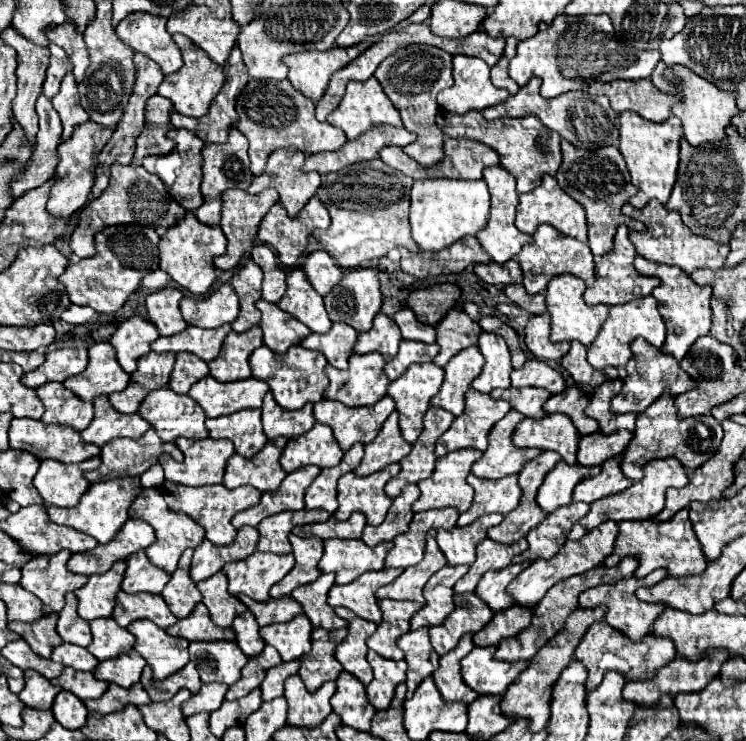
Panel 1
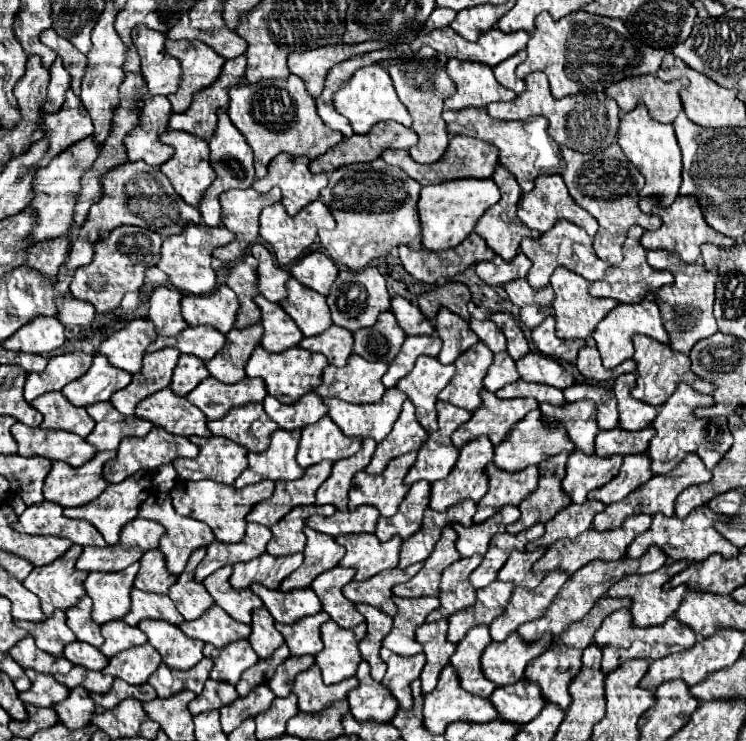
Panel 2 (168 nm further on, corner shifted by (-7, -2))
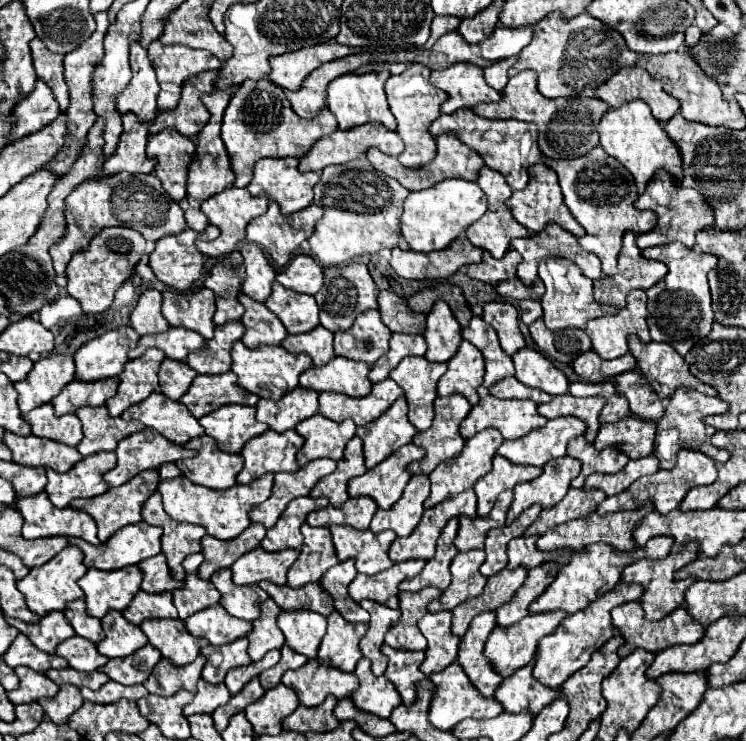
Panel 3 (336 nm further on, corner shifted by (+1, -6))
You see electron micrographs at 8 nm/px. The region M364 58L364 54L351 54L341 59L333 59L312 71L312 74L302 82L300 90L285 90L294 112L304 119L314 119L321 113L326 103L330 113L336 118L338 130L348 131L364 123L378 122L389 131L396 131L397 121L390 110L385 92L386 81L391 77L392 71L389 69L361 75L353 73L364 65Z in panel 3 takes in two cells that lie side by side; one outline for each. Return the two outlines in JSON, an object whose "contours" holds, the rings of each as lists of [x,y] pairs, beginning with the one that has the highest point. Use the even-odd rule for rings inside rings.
{"contours":[[[[351,54],[341,59],[333,59],[312,71],[312,74],[302,82],[300,90],[285,90],[294,112],[304,119],[316,118],[324,109],[328,84],[345,73],[356,71],[364,65],[364,58],[364,54]]],[[[391,69],[361,75],[345,73],[328,84],[325,103],[330,113],[336,118],[338,130],[348,131],[364,123],[378,122],[387,127],[389,131],[396,131],[397,121],[390,110],[385,92],[386,81],[391,75]]]]}

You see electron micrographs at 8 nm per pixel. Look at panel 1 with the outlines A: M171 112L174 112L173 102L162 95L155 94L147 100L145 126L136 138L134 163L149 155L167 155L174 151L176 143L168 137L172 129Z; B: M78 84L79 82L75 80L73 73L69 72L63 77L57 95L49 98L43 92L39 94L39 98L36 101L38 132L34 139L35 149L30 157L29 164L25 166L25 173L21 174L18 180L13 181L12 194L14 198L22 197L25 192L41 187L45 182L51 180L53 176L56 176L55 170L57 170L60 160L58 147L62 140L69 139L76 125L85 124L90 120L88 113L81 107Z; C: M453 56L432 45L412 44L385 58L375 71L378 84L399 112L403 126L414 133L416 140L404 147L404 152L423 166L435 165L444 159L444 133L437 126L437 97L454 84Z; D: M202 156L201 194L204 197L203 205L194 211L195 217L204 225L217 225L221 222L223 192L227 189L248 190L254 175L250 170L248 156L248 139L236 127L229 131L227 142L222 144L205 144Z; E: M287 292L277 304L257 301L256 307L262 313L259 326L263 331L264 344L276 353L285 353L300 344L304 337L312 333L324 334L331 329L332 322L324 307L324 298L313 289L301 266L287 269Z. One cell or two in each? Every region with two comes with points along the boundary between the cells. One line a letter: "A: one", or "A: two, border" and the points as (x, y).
A: one
B: two, border (52, 98), (51, 104), (61, 124), (62, 139)
C: one
D: one
E: two, border (275, 304), (300, 320), (312, 331)

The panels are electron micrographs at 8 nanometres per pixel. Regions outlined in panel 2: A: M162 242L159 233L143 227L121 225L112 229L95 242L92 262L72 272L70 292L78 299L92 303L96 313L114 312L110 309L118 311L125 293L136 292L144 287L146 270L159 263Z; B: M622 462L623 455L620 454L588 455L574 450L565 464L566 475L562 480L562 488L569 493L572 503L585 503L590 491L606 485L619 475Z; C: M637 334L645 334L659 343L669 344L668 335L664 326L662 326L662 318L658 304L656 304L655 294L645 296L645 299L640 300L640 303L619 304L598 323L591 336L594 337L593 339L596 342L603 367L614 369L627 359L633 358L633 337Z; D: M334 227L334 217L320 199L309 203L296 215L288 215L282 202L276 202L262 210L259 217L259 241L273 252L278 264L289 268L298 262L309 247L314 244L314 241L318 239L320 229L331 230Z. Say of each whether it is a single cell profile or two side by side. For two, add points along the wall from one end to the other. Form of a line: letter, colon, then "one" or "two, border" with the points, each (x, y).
A: one
B: one
C: one
D: one

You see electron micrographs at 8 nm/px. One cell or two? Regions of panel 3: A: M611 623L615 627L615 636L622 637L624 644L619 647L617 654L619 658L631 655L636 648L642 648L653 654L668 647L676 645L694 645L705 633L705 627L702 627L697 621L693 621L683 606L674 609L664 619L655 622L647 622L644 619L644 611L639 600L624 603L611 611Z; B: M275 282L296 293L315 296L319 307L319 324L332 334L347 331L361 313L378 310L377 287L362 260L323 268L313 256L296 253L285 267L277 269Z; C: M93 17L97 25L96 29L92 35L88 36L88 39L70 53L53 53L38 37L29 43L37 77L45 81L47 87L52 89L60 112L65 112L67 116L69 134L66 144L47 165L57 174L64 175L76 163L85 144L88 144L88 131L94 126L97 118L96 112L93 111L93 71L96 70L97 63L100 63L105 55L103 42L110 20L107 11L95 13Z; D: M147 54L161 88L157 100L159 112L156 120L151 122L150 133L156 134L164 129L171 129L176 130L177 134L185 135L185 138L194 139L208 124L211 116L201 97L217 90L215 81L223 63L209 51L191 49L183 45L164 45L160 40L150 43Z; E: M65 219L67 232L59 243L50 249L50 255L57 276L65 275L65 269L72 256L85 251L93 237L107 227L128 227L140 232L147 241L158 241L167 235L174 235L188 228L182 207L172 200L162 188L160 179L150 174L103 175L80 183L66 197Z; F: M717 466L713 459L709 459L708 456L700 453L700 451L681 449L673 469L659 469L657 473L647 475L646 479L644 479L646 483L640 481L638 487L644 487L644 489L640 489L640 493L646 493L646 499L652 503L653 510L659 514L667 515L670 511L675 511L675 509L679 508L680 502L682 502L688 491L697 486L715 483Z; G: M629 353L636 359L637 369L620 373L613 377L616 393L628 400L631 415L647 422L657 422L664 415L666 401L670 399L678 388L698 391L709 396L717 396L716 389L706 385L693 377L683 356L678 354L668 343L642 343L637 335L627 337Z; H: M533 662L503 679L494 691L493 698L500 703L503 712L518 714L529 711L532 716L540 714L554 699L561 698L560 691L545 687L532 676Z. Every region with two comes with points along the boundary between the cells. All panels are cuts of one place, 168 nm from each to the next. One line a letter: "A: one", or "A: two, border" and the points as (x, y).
A: one
B: two, border (324, 268), (323, 282), (315, 295)
C: two, border (65, 54), (63, 57), (63, 74), (68, 89), (68, 106), (66, 111)
D: two, border (218, 70), (205, 70), (190, 78), (182, 86), (178, 103), (170, 110), (159, 111)
E: one
F: one
G: two, border (636, 369), (648, 386), (665, 401)
H: one

